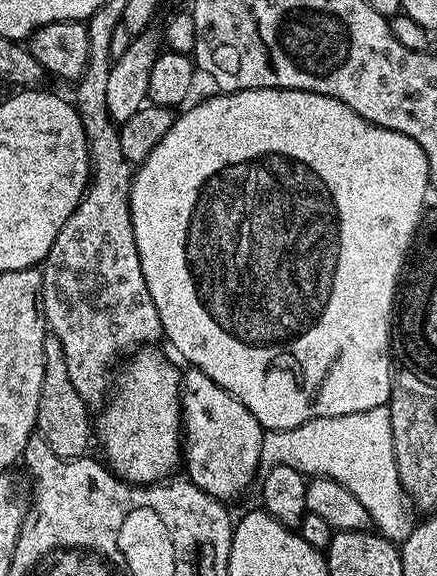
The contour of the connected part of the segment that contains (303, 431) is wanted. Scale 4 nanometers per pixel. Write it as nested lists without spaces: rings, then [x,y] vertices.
[[[370,408],[353,414],[318,416],[292,428],[267,430],[259,445],[259,462],[264,469],[278,464],[293,466],[293,470],[302,476],[328,476],[326,479],[330,483],[342,486],[356,505],[367,511],[380,536],[392,542],[402,542],[415,527],[416,517],[411,517],[413,505],[397,474],[390,409]]]

